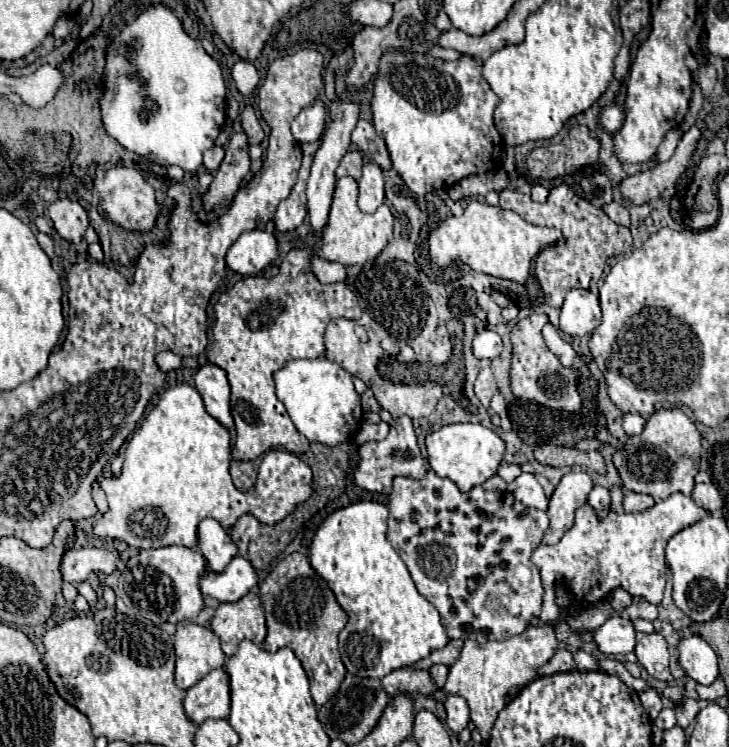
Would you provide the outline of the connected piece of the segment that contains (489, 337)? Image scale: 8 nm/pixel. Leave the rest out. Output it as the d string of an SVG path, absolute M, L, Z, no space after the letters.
M484 330L474 338L472 350L474 350L476 358L492 360L502 352L502 338L492 330Z

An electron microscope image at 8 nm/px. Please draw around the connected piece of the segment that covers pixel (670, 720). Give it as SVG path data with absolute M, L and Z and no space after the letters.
M664 706L664 708L662 708L662 712L658 714L658 718L654 720L654 724L656 724L658 728L662 728L662 730L672 728L672 726L676 724L676 714L674 714L674 708L672 708L672 706Z

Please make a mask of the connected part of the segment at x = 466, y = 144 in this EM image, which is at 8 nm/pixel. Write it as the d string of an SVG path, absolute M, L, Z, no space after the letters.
M394 50L380 60L380 70L374 80L372 122L376 132L386 140L392 166L402 176L406 186L416 194L450 188L470 174L486 174L494 170L502 156L502 138L494 126L494 108L500 98L492 92L482 76L482 62L464 56L456 62L444 62L430 54Z

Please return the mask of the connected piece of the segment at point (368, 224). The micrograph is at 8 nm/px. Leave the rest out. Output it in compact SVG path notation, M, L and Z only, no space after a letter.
M346 176L336 182L332 210L330 210L330 222L324 228L322 234L322 246L320 256L330 262L340 262L344 266L362 266L368 260L374 260L384 246L392 240L394 230L394 216L386 204L382 204L374 214L364 214L358 204L358 184L354 178Z

